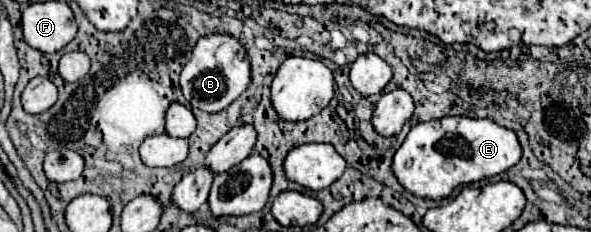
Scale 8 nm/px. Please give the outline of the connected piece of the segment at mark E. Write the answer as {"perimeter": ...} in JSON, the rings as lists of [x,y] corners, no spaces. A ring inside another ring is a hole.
{"perimeter":[[[448,116],[420,122],[410,128],[406,140],[392,158],[392,172],[410,194],[424,200],[442,200],[448,198],[458,186],[474,184],[506,172],[518,164],[520,156],[522,150],[516,134],[498,126],[494,120]]]}

